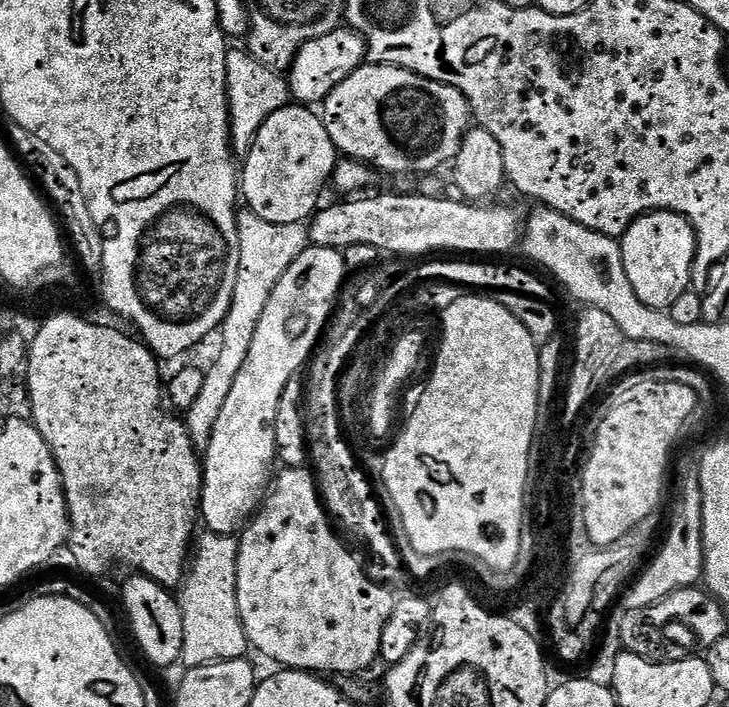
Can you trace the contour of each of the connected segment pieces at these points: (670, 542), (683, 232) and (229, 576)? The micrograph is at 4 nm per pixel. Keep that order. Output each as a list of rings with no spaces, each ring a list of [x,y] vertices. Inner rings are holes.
[[[692,474],[685,478],[684,485],[680,488],[680,501],[676,504],[676,517],[668,528],[668,537],[665,538],[660,553],[649,562],[648,569],[642,572],[631,581],[630,587],[623,593],[625,609],[649,608],[672,592],[677,592],[679,588],[691,588],[701,583],[704,574],[704,535],[699,475]]]
[[[647,212],[628,226],[620,240],[620,249],[626,278],[630,278],[634,294],[638,294],[646,306],[671,309],[679,296],[689,291],[696,257],[696,231],[685,216],[679,216],[677,212]]]
[[[205,531],[204,537],[197,539],[194,544],[194,555],[183,581],[184,593],[179,593],[178,599],[182,618],[185,622],[185,644],[182,646],[180,659],[185,669],[197,668],[213,664],[219,660],[239,660],[249,651],[250,645],[244,636],[242,618],[238,614],[238,598],[236,597],[236,563],[240,545],[237,537],[218,536]]]

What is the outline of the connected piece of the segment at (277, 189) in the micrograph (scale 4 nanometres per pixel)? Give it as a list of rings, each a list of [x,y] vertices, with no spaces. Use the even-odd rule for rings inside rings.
[[[289,106],[270,114],[254,138],[254,146],[242,160],[242,200],[247,211],[266,218],[266,222],[279,224],[303,224],[311,221],[321,203],[320,191],[329,187],[332,172],[336,168],[338,153],[323,119],[316,116],[311,107]]]

